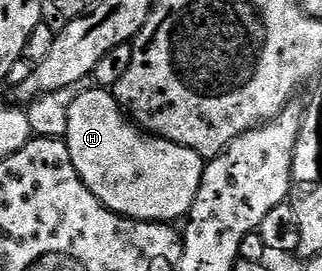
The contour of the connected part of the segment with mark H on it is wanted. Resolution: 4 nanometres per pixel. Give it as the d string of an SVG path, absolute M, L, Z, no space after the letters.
M80 90L79 95L69 105L68 131L65 136L69 157L83 184L110 211L116 211L126 219L142 219L149 223L171 223L179 218L182 220L195 204L205 160L193 153L193 149L185 149L185 145L177 145L168 139L158 139L156 135L148 135L128 118L110 90L90 90Z

